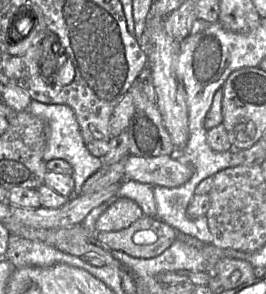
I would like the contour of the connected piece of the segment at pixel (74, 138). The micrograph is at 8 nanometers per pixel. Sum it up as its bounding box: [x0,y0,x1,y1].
[28,100,103,195]

